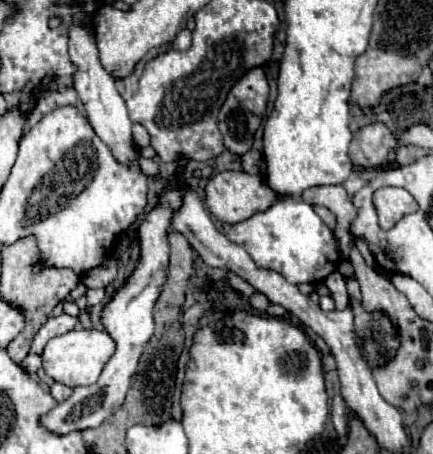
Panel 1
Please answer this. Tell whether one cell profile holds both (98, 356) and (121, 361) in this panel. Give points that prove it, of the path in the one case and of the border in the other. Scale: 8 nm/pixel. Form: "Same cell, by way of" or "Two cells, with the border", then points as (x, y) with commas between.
Two cells, with the border (73, 389), (78, 386), (84, 387), (95, 384), (104, 366), (114, 355), (116, 342), (105, 331)

